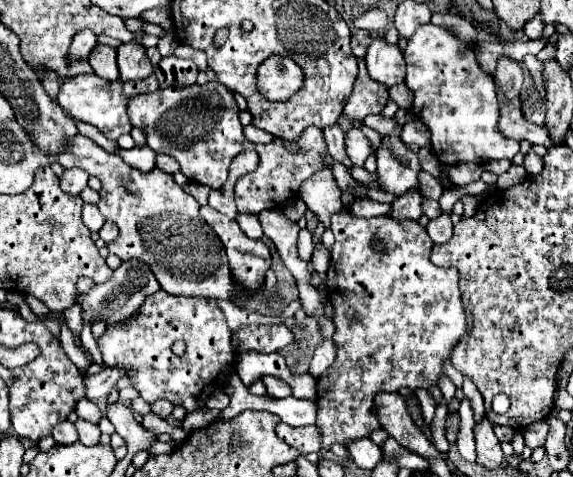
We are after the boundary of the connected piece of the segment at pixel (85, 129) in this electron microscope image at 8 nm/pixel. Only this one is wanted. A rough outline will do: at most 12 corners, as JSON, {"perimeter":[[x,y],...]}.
{"perimeter":[[79,123],[81,135],[95,141],[109,153],[117,151],[117,143],[105,139],[95,125]]}

